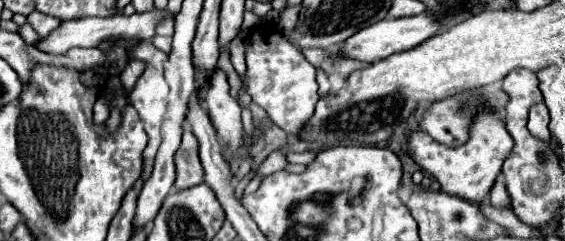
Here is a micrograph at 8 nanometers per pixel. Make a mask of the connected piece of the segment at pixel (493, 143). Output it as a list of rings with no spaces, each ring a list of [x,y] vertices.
[[[476,96],[472,97],[462,111],[472,111],[472,125],[470,127],[470,139],[462,147],[446,147],[430,139],[430,135],[424,135],[422,131],[412,131],[410,135],[410,157],[430,175],[434,175],[448,195],[458,195],[466,201],[484,201],[488,191],[492,189],[498,173],[502,171],[502,163],[508,157],[512,149],[512,137],[504,127],[504,121],[496,119],[489,109],[478,103]]]

